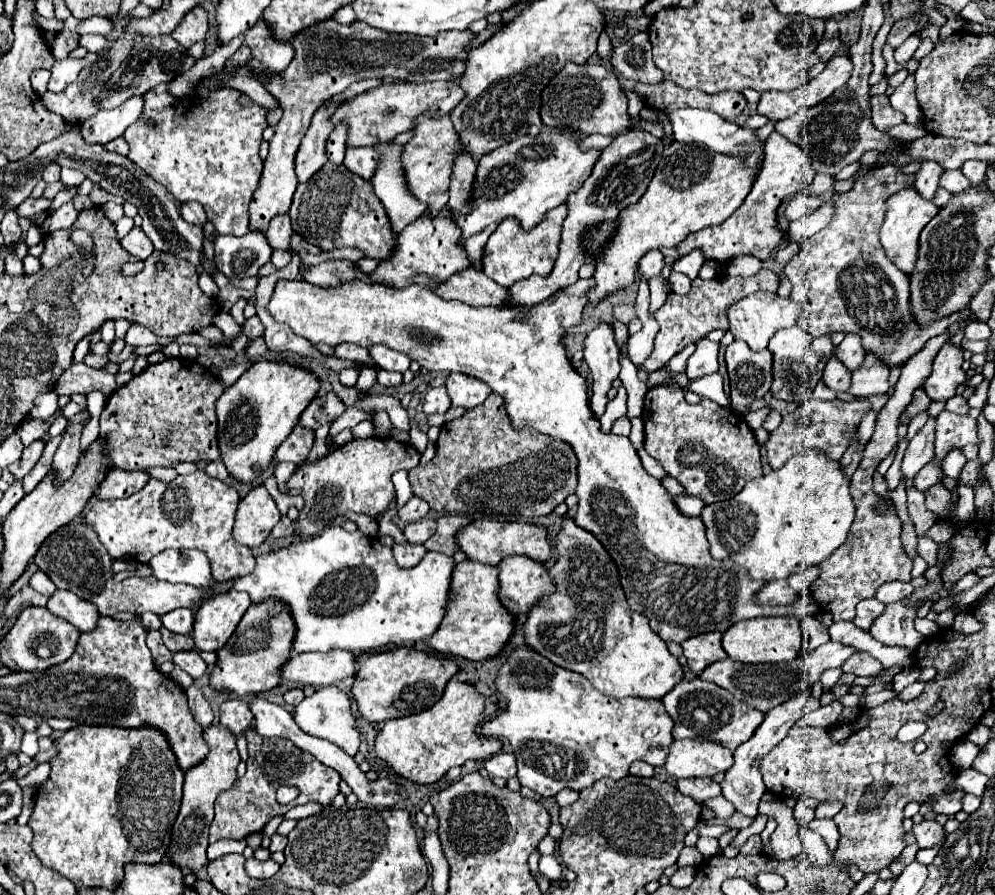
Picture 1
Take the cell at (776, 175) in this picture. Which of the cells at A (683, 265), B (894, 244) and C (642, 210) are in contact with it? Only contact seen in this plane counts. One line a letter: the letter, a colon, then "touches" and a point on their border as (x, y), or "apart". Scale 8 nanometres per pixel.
A: touches (692, 250)
B: apart
C: touches (730, 214)

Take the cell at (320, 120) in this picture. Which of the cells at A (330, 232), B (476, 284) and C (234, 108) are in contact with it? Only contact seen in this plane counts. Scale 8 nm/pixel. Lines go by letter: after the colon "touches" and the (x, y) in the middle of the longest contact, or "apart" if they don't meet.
A: touches (312, 174)
B: apart
C: apart

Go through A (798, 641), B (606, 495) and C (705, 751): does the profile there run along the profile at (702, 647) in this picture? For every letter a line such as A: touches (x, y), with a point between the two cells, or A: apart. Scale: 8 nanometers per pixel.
A: touches (722, 646)
B: touches (701, 633)
C: apart

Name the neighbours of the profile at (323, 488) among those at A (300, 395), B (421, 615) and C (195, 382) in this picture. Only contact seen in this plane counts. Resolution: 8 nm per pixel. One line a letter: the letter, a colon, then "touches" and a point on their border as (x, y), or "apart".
A: apart
B: touches (318, 532)
C: apart

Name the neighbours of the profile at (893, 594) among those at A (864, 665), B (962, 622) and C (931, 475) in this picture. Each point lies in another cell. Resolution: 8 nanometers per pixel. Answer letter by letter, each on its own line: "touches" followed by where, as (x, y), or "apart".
A: apart
B: apart
C: apart

